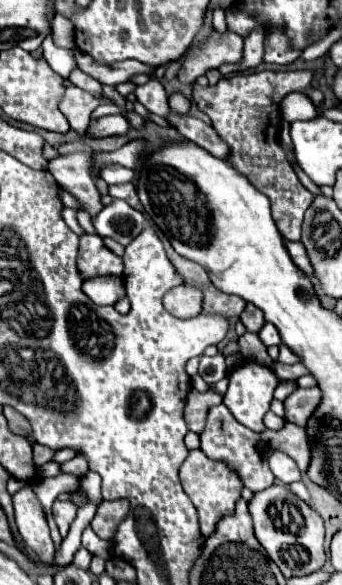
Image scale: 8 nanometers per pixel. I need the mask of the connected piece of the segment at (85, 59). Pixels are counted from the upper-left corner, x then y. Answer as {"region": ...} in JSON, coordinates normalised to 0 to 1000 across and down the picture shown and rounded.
{"region":[[[225,82],[213,85],[219,92],[219,103],[225,103],[225,113],[272,130],[278,137],[289,137],[295,144],[319,144],[319,147],[342,147],[354,140],[371,140],[383,130],[395,126],[436,126],[447,123],[453,116],[436,116],[401,103],[360,103],[360,106],[342,106],[342,109],[319,109],[319,113],[301,113],[301,109],[284,109],[266,96],[249,96],[243,89],[225,89]]]}

